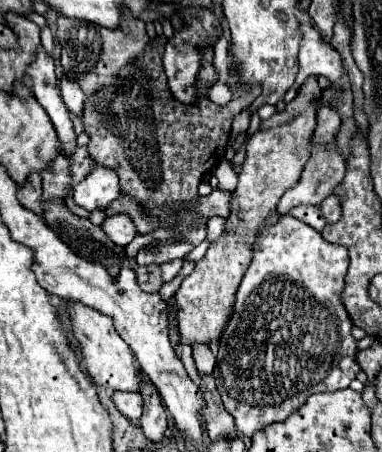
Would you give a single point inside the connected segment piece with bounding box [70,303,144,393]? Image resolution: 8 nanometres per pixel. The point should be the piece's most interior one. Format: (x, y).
(111, 364)

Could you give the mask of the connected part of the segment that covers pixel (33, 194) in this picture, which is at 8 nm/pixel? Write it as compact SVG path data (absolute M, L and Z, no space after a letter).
M32 173L26 181L26 185L18 187L18 201L34 211L36 215L44 217L44 209L42 209L42 179L38 173Z

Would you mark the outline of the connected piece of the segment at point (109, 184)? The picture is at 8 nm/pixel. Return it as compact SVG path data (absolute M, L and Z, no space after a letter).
M96 165L90 171L90 177L74 185L74 203L86 211L104 211L110 201L120 195L118 175L112 169Z

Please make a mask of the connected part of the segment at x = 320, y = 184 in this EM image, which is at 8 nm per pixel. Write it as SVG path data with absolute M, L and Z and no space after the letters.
M324 105L322 109L318 109L318 115L316 115L316 129L314 129L314 149L316 153L312 153L310 161L306 163L302 175L300 175L300 181L296 187L288 189L280 203L278 203L278 213L280 215L286 215L292 207L298 207L298 205L320 205L328 195L334 193L334 189L342 183L344 175L346 175L346 165L344 165L344 159L342 155L336 151L336 145L334 145L334 137L338 133L338 127L340 127L340 117L336 113L334 107L330 105Z

